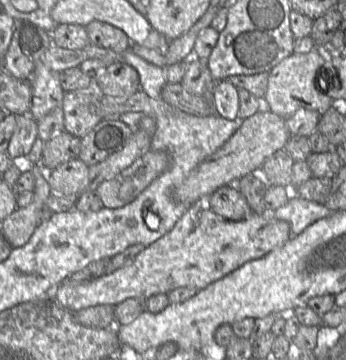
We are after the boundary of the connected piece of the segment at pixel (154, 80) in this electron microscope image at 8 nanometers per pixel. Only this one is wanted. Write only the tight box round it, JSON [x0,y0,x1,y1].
[121,48,167,100]

